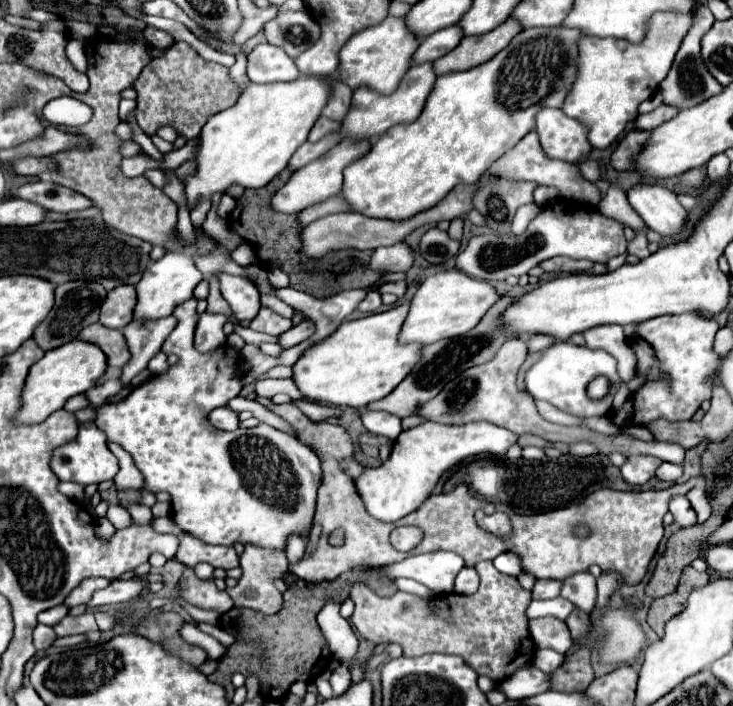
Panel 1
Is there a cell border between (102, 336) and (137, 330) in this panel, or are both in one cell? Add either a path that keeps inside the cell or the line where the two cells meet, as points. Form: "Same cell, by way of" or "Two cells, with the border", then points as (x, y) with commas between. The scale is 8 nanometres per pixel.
Two cells, with the border (120, 330), (122, 332), (122, 335), (124, 335), (124, 337), (126, 338), (131, 353), (131, 358), (129, 358), (128, 364), (122, 370)

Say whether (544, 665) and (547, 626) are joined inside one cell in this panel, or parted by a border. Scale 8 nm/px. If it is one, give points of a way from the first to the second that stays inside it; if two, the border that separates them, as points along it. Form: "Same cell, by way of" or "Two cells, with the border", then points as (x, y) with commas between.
Two cells, with the border (535, 650), (553, 649), (556, 650), (558, 653), (565, 654)

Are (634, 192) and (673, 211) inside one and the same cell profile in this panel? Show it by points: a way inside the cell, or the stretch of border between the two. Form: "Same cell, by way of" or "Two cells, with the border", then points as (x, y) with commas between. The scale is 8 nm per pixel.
Same cell, by way of (654, 203)

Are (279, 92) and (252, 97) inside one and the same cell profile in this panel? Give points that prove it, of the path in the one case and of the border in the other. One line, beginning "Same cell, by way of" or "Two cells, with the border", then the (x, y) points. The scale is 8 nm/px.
Same cell, by way of (265, 101)

